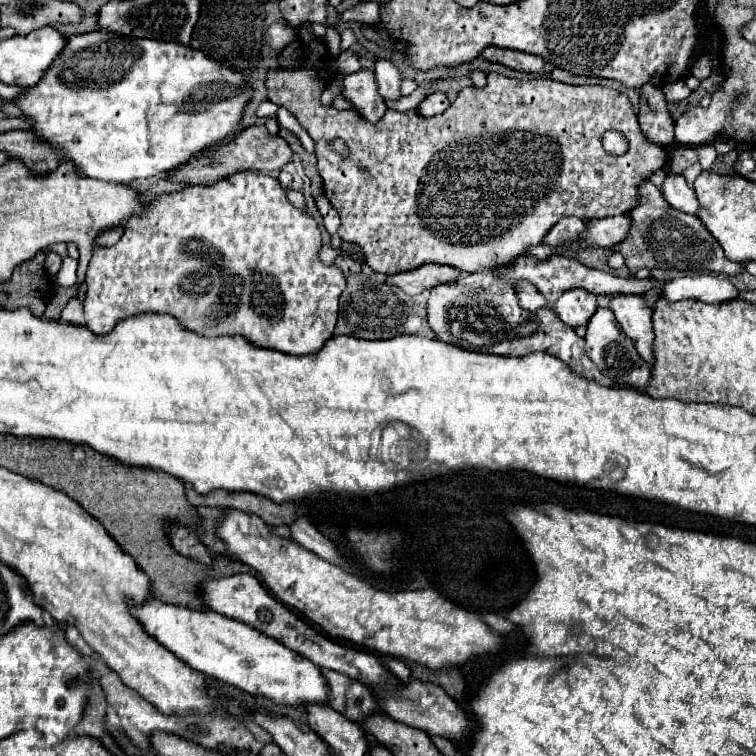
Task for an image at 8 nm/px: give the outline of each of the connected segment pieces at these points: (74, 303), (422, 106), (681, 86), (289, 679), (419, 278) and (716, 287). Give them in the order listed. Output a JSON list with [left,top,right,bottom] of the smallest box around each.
[[61,297,85,327],[417,91,449,117],[663,81,691,101],[131,597,329,707],[387,263,463,295],[662,275,739,303]]

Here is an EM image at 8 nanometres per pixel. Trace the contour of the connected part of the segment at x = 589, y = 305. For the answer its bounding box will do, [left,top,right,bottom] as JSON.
[551,289,597,327]

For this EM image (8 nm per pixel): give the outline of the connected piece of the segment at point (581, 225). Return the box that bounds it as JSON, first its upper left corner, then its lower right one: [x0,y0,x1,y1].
[543,217,585,247]

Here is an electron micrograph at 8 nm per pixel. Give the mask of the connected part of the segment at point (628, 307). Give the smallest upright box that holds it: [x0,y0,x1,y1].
[609,295,653,363]

